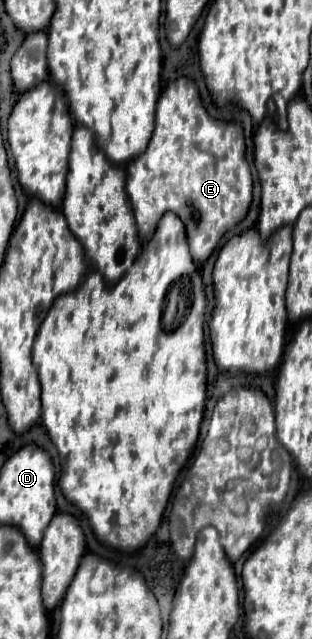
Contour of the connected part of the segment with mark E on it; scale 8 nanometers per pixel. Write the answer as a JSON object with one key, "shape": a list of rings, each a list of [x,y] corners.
{"shape":[[[185,77],[177,79],[157,101],[155,131],[147,151],[127,163],[125,191],[141,243],[151,239],[161,215],[173,211],[187,227],[191,255],[201,267],[221,237],[245,219],[253,201],[241,125],[215,121],[203,107],[195,83]]]}

